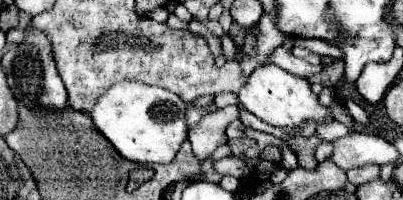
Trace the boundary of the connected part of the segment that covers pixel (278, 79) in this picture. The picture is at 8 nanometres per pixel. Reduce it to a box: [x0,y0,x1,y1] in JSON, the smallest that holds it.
[239,62,327,126]

